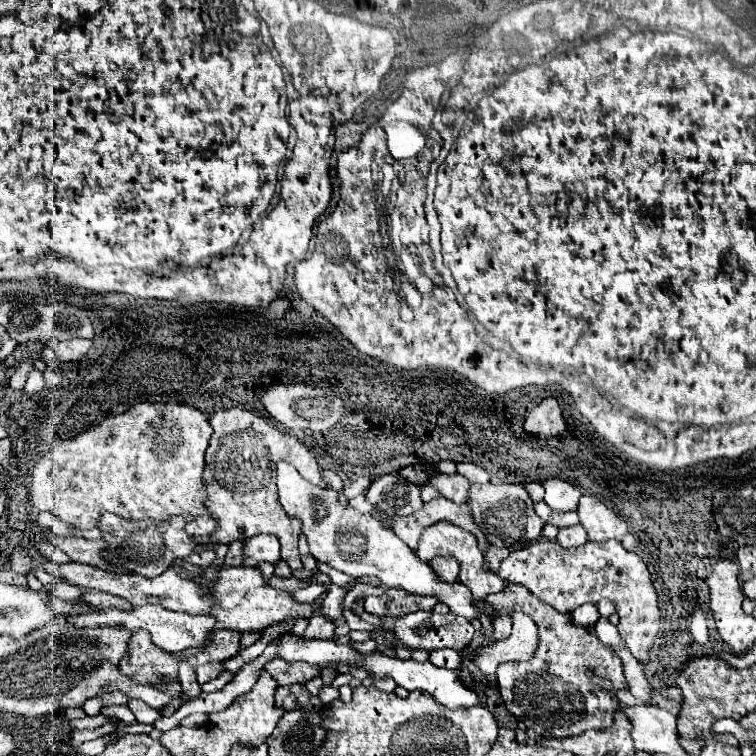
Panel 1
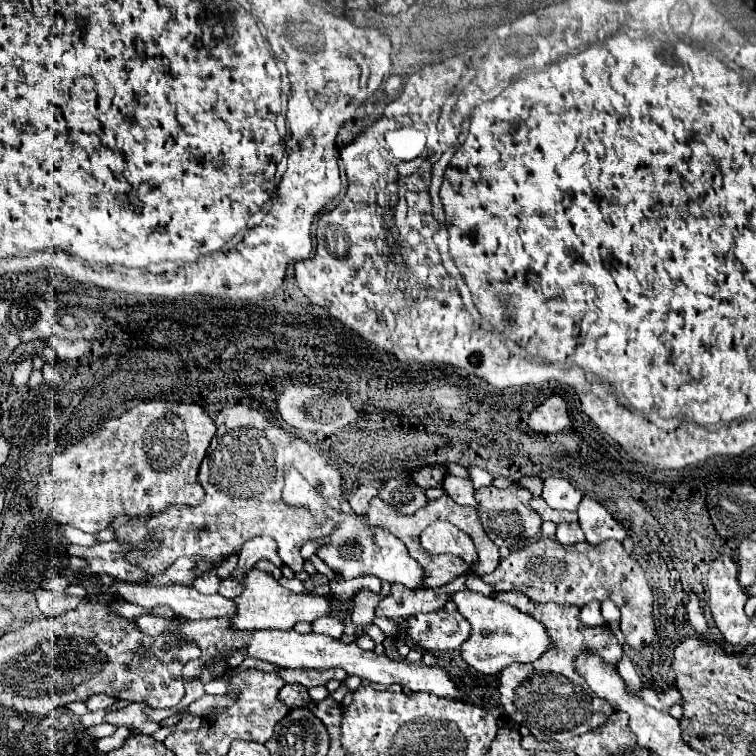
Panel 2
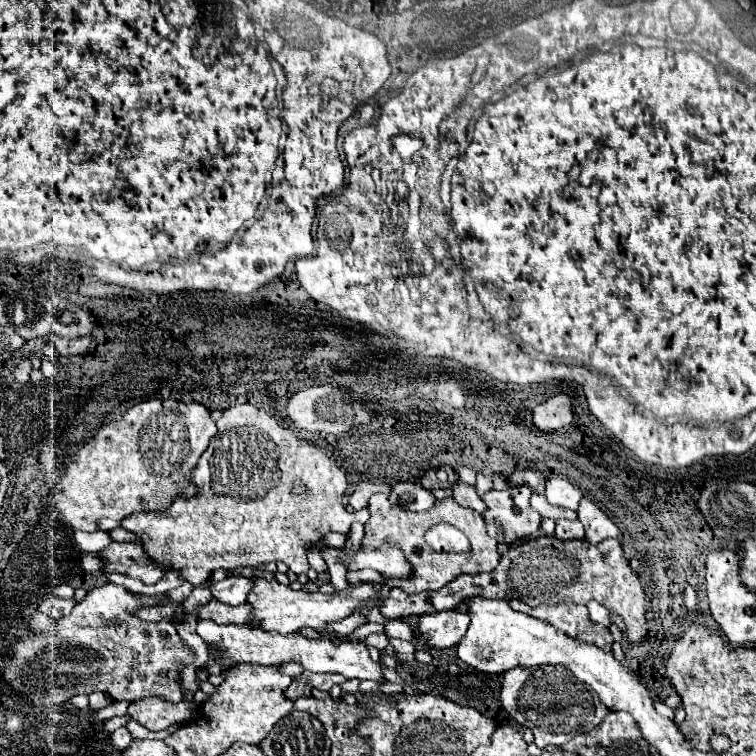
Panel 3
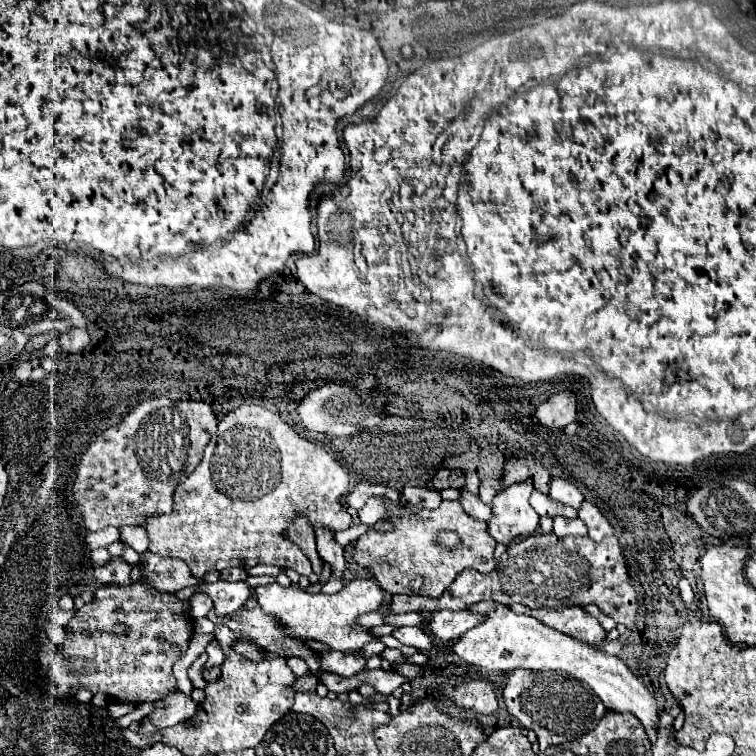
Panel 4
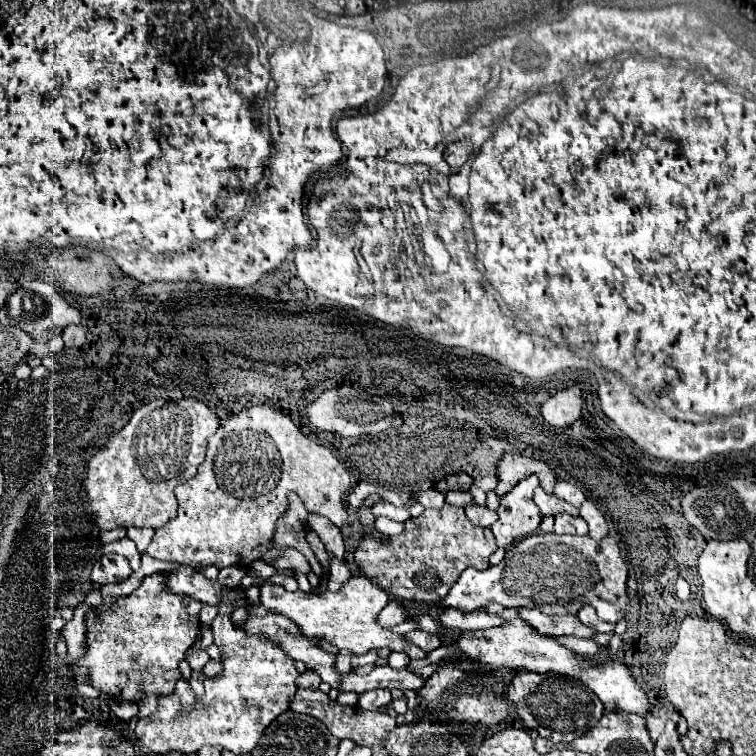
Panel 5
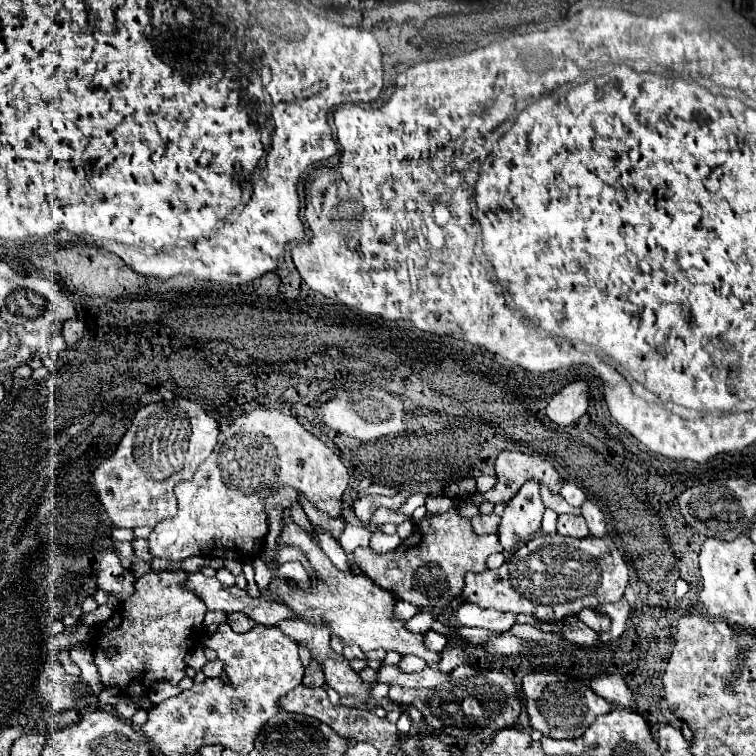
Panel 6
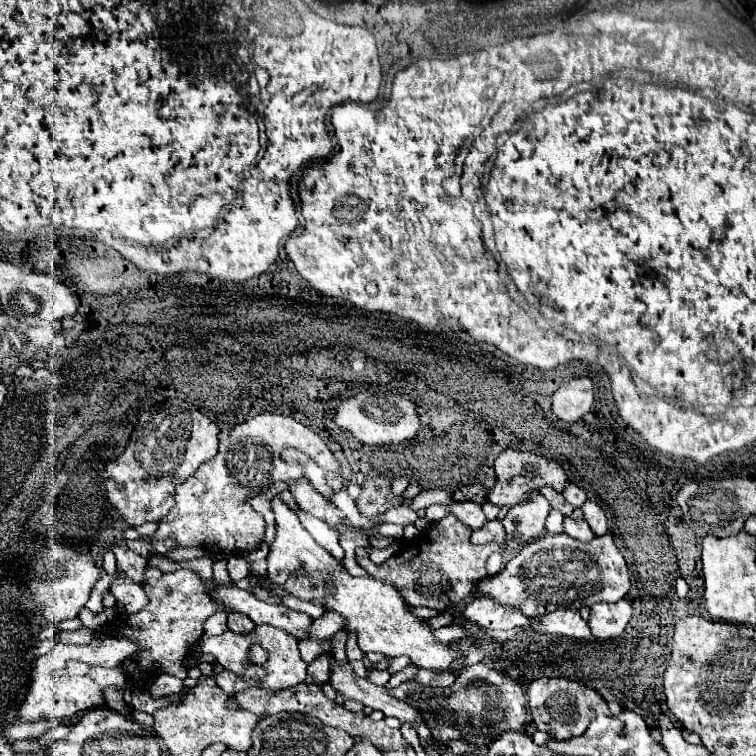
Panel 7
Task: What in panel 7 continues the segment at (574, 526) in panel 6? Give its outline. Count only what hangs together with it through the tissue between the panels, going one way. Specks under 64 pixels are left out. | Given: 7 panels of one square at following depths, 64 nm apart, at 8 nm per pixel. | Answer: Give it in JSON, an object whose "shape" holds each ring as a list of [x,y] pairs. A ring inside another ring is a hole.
{"shape":[[[566,516],[562,524],[564,524],[564,534],[568,534],[568,536],[572,536],[576,540],[586,542],[586,540],[592,540],[594,538],[590,526],[584,520],[574,520],[574,518],[568,518]]]}

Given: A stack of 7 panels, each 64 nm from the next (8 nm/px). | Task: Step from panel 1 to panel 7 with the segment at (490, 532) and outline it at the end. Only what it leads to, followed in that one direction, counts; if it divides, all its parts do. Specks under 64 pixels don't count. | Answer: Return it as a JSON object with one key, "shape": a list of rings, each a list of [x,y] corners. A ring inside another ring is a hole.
{"shape":[[[538,490],[532,492],[528,500],[514,504],[508,510],[506,518],[502,520],[506,530],[506,548],[516,552],[524,544],[542,536],[548,510],[550,510],[550,504]]]}

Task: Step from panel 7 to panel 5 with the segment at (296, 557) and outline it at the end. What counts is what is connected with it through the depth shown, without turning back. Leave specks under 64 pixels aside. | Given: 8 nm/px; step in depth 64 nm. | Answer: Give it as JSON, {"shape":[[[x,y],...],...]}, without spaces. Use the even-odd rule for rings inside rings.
{"shape":[[[352,576],[344,588],[338,592],[325,590],[323,592],[288,592],[276,584],[262,584],[260,586],[260,604],[274,614],[282,614],[298,624],[300,634],[308,640],[324,640],[334,644],[338,650],[350,650],[352,656],[364,654],[370,648],[390,648],[394,652],[406,652],[410,658],[426,658],[418,646],[406,642],[402,634],[392,634],[386,628],[376,626],[376,614],[388,604],[388,594],[378,586],[372,584],[366,576]]]}

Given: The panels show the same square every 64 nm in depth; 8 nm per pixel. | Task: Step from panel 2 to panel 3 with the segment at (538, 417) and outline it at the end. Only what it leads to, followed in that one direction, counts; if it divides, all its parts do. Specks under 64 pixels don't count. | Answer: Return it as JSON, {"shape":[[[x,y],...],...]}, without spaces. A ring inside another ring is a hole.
{"shape":[[[558,394],[538,404],[532,412],[534,426],[542,426],[548,430],[560,430],[572,422],[572,406],[566,394]]]}

